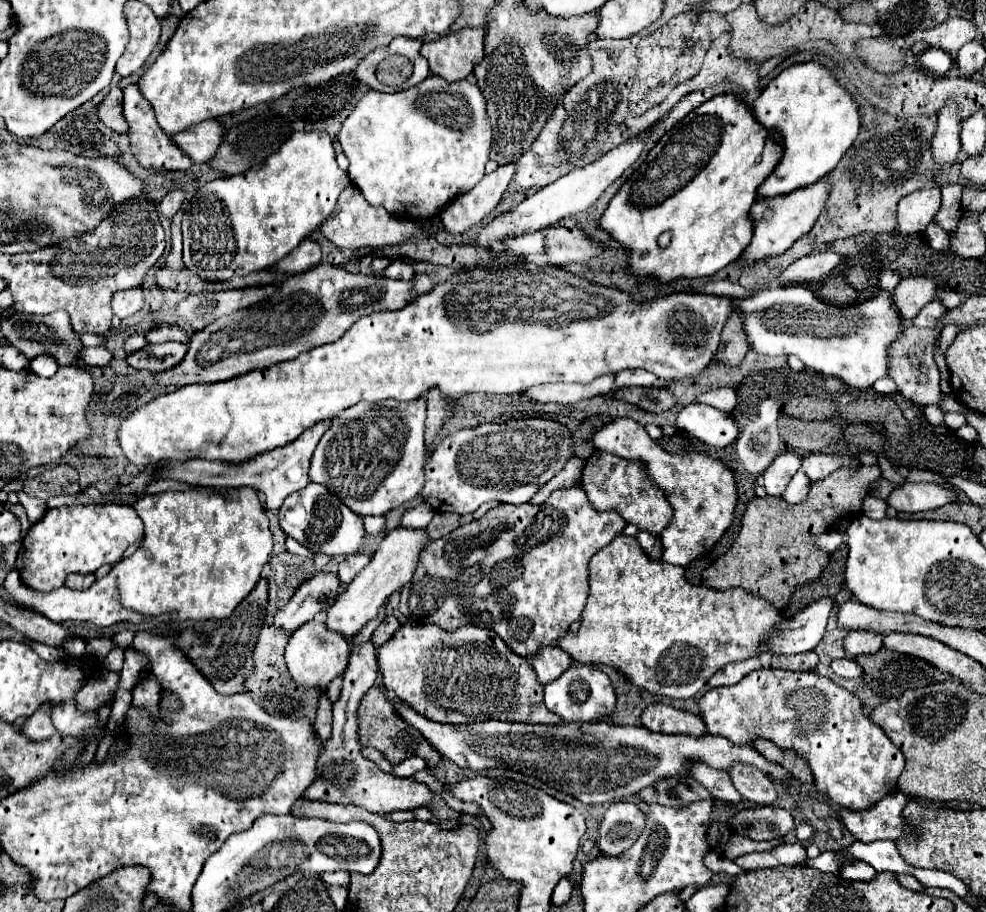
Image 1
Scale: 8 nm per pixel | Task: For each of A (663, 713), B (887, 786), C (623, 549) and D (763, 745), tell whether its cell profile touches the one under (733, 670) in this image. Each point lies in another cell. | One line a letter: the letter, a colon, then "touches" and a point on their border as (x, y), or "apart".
A: apart
B: touches (736, 682)
C: touches (728, 664)
D: apart

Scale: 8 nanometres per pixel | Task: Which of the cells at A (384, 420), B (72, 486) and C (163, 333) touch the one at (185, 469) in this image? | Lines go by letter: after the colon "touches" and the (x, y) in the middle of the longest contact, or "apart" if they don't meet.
A: touches (314, 450)
B: apart
C: apart

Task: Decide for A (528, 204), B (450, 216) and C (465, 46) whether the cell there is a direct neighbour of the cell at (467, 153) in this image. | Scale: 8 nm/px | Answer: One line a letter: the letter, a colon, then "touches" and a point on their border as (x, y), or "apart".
A: apart
B: touches (460, 194)
C: touches (445, 79)

